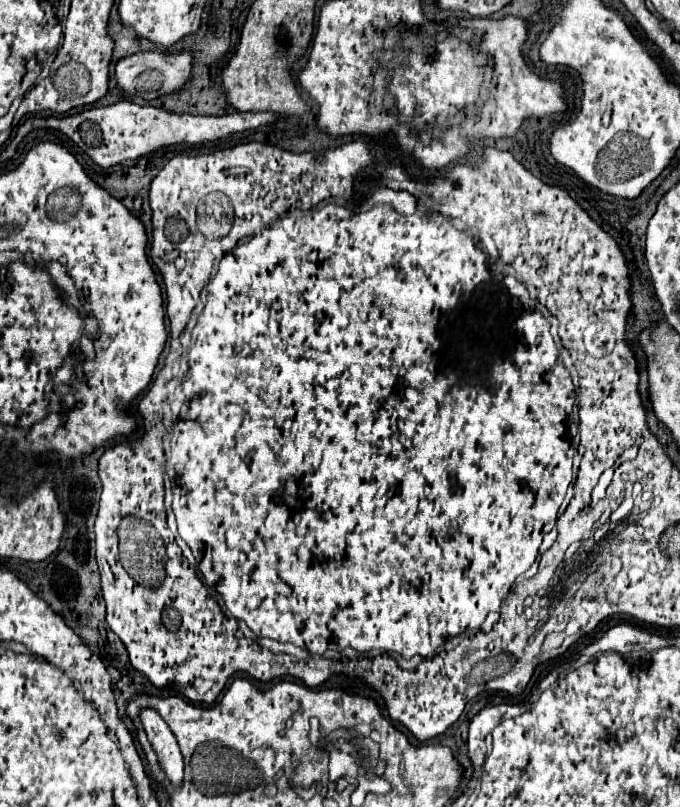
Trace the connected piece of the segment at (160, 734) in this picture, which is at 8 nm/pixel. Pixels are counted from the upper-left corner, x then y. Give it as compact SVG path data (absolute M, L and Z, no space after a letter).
M153 709L141 711L141 723L143 723L145 731L147 731L147 737L149 737L151 745L153 745L153 749L157 751L159 763L165 769L167 777L175 785L179 785L183 781L183 757L181 757L177 739L171 733L169 725Z

